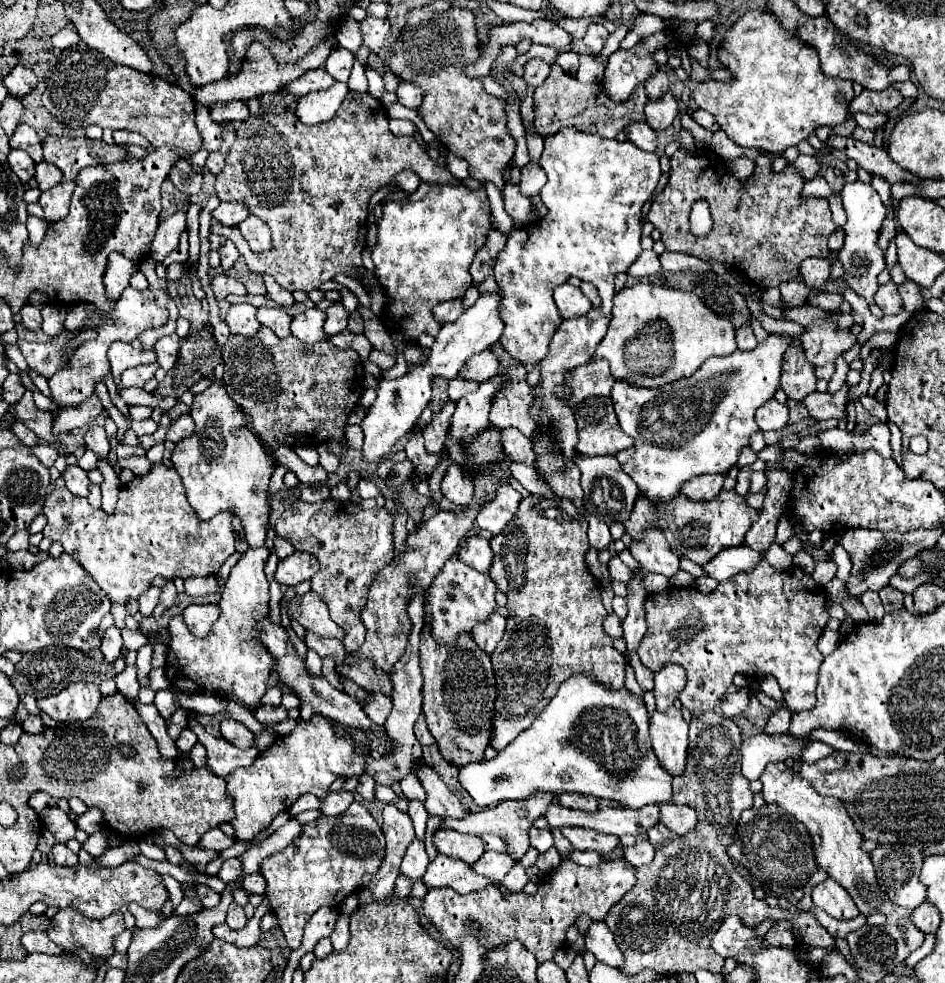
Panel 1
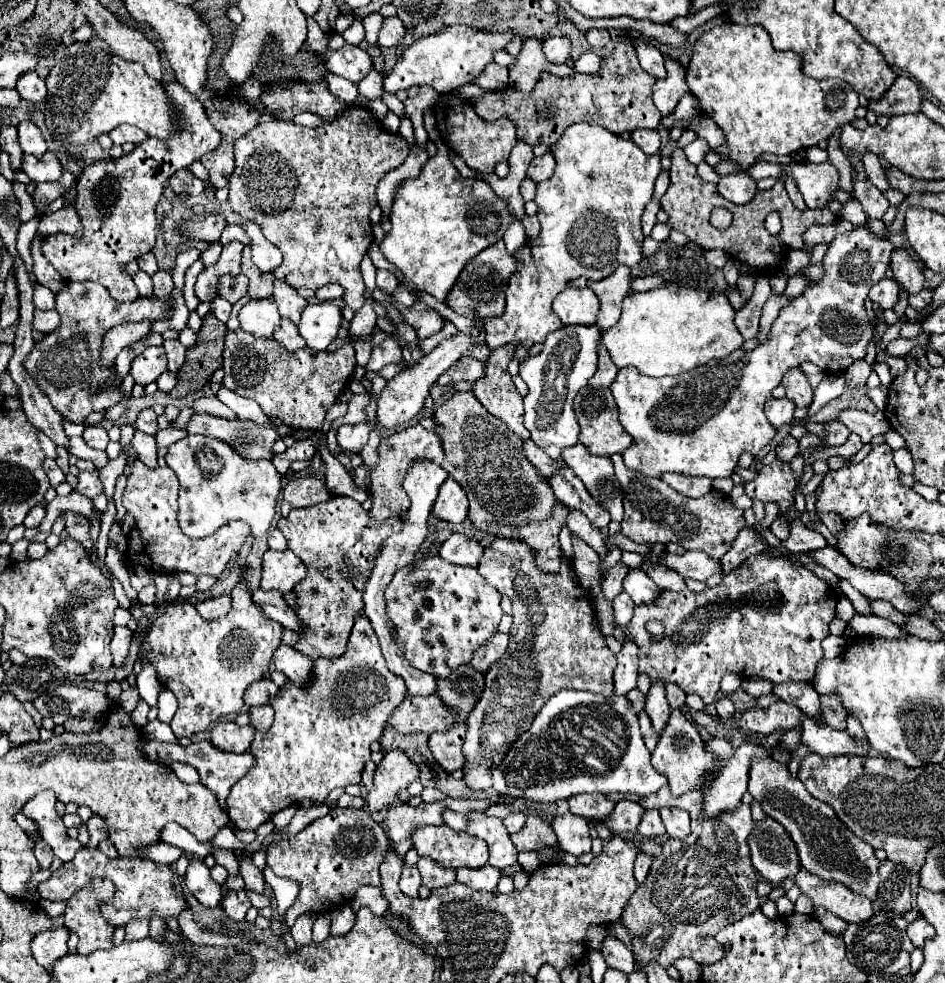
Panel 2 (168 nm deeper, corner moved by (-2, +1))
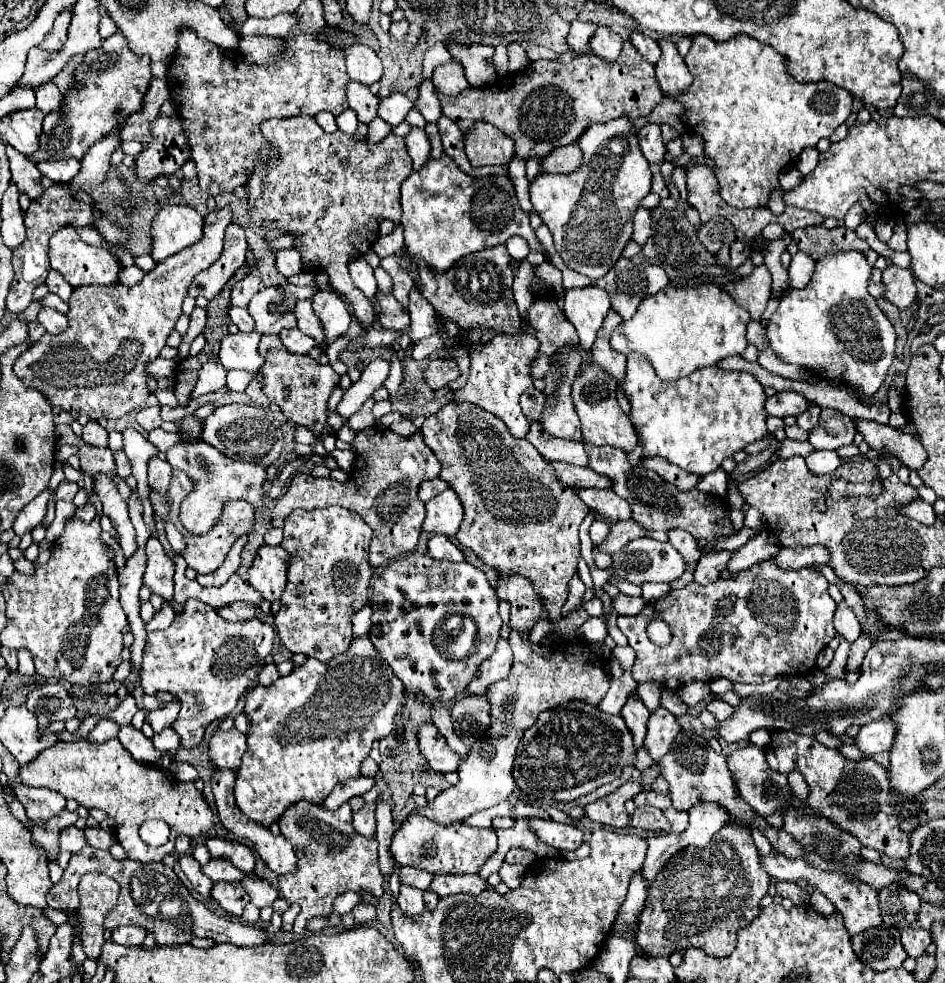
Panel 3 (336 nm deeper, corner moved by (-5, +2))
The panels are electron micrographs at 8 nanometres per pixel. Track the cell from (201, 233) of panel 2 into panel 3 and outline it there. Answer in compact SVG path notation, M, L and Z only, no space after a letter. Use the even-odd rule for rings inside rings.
M166 206L152 220L152 260L162 262L202 238L202 216L188 206Z

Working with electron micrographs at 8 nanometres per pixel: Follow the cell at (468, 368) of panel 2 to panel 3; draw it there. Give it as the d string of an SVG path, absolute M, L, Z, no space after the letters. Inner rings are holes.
M436 358L430 360L430 364L424 370L424 380L432 390L446 388L448 382L452 382L458 376L456 362L450 362L448 358Z

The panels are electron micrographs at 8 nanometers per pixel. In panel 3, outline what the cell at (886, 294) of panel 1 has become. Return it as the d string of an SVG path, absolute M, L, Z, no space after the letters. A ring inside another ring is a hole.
M872 268L872 276L868 280L868 290L874 298L882 298L882 282L880 282L882 272L878 268Z

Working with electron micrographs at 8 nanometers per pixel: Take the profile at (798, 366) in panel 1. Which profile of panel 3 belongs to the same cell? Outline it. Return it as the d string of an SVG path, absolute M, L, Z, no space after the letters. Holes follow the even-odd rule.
M812 404L806 414L800 414L800 416L796 418L796 426L800 426L800 428L806 430L806 432L810 432L812 428L818 426L818 416L820 416L820 408L818 408L816 404Z

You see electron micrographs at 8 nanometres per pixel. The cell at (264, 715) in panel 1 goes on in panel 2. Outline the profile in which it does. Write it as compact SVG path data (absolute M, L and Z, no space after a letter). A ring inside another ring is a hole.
M261 679L259 683L253 683L249 689L247 689L247 695L245 695L245 705L251 709L251 707L265 707L265 705L271 705L271 699L275 699L279 693L279 687L271 681L271 679Z

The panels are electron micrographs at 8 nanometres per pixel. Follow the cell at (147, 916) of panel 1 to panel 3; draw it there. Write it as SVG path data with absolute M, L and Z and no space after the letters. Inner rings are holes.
M118 926L112 930L112 940L124 946L140 946L146 938L146 932L138 930L138 926Z

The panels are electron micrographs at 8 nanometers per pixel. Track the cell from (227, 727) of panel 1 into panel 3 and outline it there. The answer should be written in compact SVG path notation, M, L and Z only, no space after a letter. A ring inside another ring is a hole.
M236 728L222 732L218 730L208 744L208 760L218 770L236 770L240 758L246 752L246 736Z

